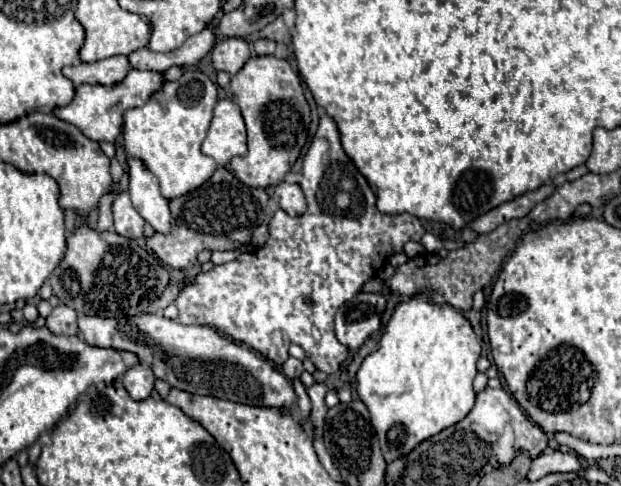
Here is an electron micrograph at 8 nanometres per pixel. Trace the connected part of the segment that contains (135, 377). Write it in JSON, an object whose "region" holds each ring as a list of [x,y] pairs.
{"region":[[[144,363],[128,369],[122,377],[122,383],[124,383],[126,391],[136,401],[142,401],[142,399],[150,397],[150,391],[154,389],[154,381],[156,381],[156,377],[154,377],[152,369]]]}

